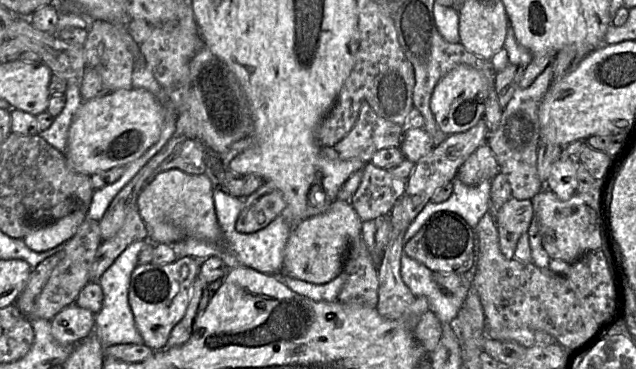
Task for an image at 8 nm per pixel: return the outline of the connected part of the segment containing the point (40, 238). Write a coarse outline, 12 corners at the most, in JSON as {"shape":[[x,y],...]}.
{"shape":[[74,212],[32,229],[23,240],[35,252],[68,241],[87,214]]}

